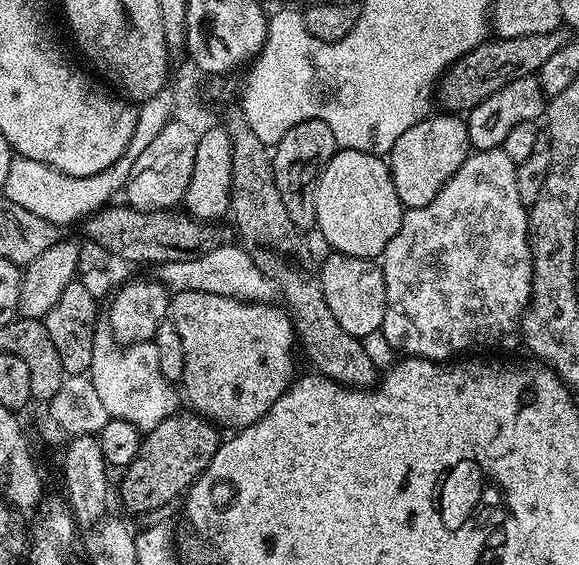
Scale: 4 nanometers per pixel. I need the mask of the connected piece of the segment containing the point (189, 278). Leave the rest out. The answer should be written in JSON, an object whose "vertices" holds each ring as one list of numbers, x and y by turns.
{"vertices":[[221,245,210,253,202,251,192,257,184,257,182,261,164,262,160,266,160,284,173,293,199,291,211,295,236,297,239,301,272,302,275,297,275,285,265,278,264,271,253,262,252,255,247,250,240,249,245,247,237,245]]}

